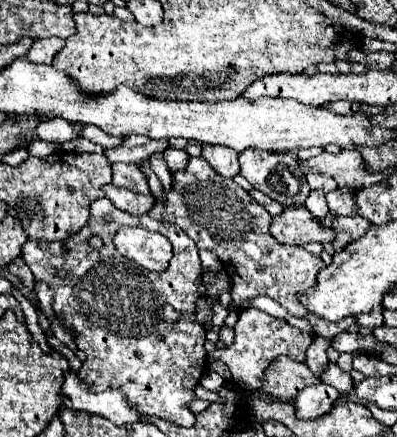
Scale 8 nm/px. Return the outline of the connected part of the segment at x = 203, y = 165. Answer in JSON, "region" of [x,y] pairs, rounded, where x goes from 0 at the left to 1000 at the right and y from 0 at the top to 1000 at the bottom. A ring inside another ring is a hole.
{"region":[[[484,359],[474,382],[433,405],[438,428],[418,442],[418,460],[393,465],[373,492],[448,515],[499,570],[529,570],[554,588],[584,643],[584,689],[574,707],[625,707],[630,684],[670,675],[700,689],[741,725],[771,725],[776,716],[751,698],[746,675],[791,652],[816,597],[776,579],[761,561],[700,556],[680,538],[685,492],[584,410],[549,400],[519,364]]]}

